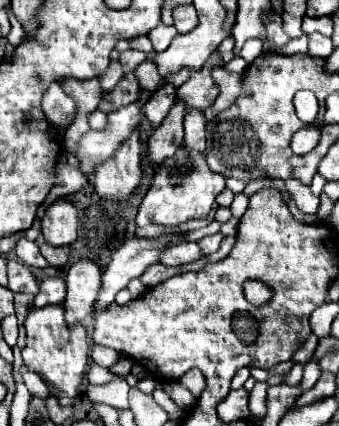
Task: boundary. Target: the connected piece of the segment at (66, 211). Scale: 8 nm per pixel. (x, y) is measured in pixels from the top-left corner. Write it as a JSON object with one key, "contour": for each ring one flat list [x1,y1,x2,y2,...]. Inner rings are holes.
{"contour":[[57,200,51,204,41,220,41,232,47,244,67,246,77,240,77,210,67,200]]}

